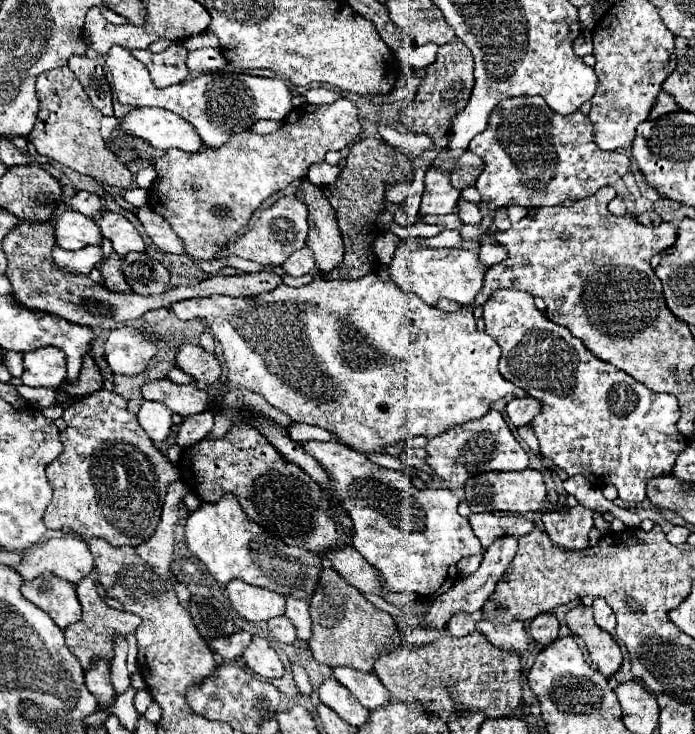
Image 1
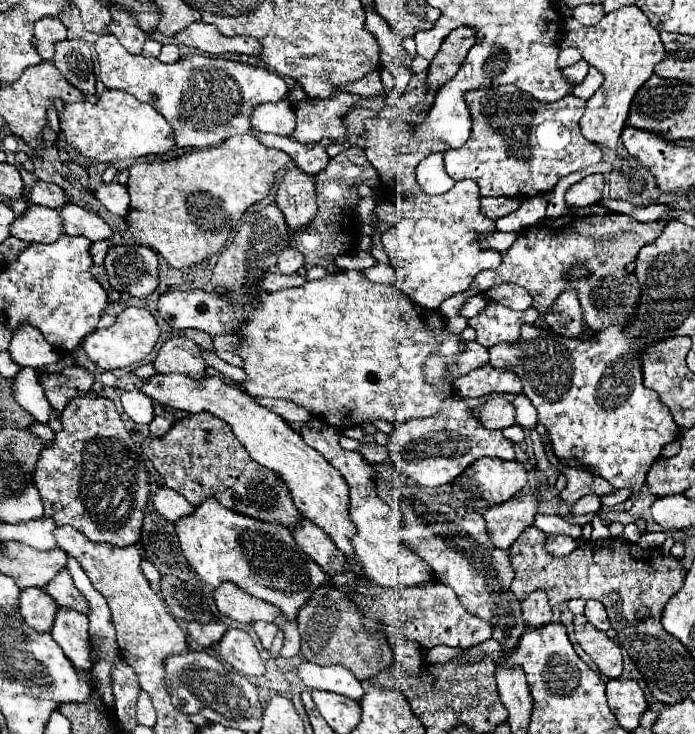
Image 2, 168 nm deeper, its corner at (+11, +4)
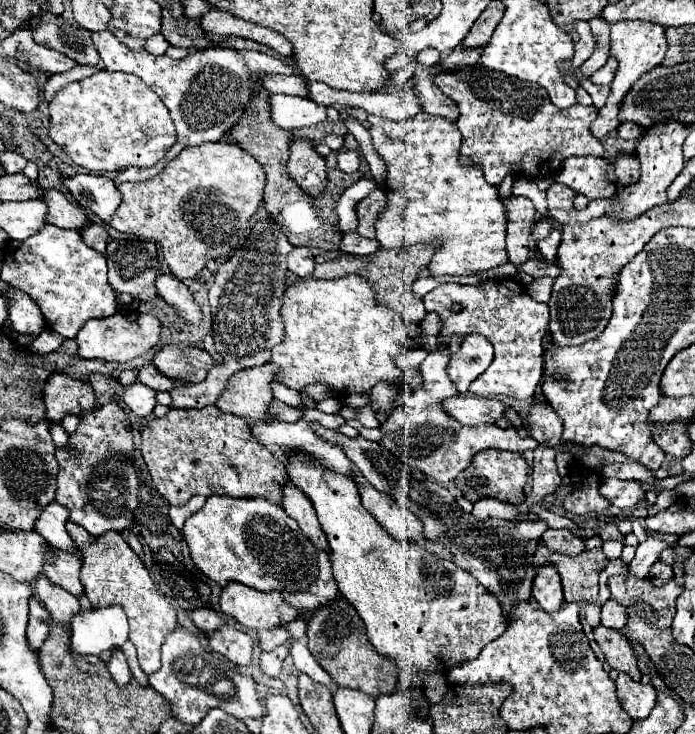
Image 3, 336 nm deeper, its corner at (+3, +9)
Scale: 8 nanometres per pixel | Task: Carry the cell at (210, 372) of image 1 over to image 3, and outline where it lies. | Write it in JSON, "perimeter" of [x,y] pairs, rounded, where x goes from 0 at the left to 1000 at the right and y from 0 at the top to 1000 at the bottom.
{"perimeter":[[[253,467],[253,470],[233,473],[222,484],[219,495],[239,514],[271,516],[273,522],[294,519],[299,505],[308,500],[305,484],[273,467]]]}

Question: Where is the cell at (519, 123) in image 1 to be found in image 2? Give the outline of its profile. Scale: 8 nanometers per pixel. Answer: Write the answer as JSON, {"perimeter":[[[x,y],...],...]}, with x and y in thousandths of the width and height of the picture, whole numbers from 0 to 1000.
{"perimeter":[[[740,114],[714,117],[714,120],[688,120],[668,128],[671,144],[679,155],[679,183],[673,193],[656,204],[639,210],[639,229],[653,245],[676,243],[691,253],[694,267],[734,267],[734,270],[760,270],[791,262],[800,248],[817,240],[826,232],[860,223],[866,207],[858,196],[840,191],[835,183],[835,161],[843,147],[843,136],[814,128],[797,142],[780,142],[760,125],[751,125]]]}

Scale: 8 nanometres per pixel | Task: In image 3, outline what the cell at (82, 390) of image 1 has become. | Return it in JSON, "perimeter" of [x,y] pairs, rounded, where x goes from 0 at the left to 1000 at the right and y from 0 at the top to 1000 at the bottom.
{"perimeter":[[[75,511],[63,527],[66,571],[86,574],[92,565],[115,565],[118,557],[138,552],[138,538],[129,522],[104,516],[101,511]]]}

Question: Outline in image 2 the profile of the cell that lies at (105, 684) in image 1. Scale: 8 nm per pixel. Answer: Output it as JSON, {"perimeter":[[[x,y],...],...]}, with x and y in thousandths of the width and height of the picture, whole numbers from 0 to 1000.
{"perimeter":[[[83,826],[72,866],[81,872],[81,877],[92,886],[92,891],[98,894],[98,899],[109,910],[129,913],[129,880],[127,880],[127,842],[124,842],[124,837]]]}

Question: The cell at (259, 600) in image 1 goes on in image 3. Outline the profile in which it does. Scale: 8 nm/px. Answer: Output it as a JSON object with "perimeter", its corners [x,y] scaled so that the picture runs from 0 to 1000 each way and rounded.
{"perimeter":[[[340,792],[319,800],[317,827],[325,838],[360,857],[386,857],[429,841],[426,827],[409,822],[406,808],[377,808]]]}

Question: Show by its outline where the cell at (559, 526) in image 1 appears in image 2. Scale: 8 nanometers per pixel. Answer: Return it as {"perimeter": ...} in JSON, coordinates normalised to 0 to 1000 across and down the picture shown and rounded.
{"perimeter":[[[843,673],[823,689],[823,703],[835,703],[835,700],[846,700],[846,698],[863,698],[863,692],[866,692],[866,678],[860,673]]]}

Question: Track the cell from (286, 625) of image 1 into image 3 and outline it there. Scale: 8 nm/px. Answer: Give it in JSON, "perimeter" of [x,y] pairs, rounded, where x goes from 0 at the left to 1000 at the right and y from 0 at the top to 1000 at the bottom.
{"perimeter":[[[406,851],[403,854],[391,854],[391,857],[374,857],[371,868],[374,868],[377,887],[391,887],[391,884],[397,884],[400,879],[406,879],[406,876],[412,876],[417,871],[414,860]]]}

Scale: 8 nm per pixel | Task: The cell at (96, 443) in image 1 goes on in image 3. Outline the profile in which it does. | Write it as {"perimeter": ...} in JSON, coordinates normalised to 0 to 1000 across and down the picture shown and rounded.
{"perimeter":[[[170,546],[121,560],[112,584],[98,593],[98,606],[81,612],[81,625],[81,683],[101,696],[101,710],[118,715],[138,732],[153,723],[176,726],[190,718],[193,696],[201,685],[201,650],[193,634],[190,582]]]}

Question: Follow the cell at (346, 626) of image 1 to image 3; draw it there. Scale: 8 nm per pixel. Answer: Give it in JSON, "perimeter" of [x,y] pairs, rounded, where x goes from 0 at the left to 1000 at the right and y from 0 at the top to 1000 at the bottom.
{"perimeter":[[[489,811],[472,824],[452,832],[443,843],[443,884],[455,901],[481,922],[486,936],[518,939],[535,950],[567,941],[573,931],[573,909],[567,898],[550,895],[527,868],[524,849],[512,830]]]}

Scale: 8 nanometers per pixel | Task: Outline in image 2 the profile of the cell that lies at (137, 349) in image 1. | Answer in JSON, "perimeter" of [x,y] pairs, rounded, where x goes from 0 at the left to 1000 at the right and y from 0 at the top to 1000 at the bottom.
{"perimeter":[[[187,417],[176,428],[167,431],[167,439],[161,444],[135,450],[127,458],[121,458],[118,474],[127,482],[127,488],[147,504],[170,504],[170,501],[181,501],[193,493],[207,490],[207,485],[216,482],[219,474],[224,471],[227,455],[230,452],[227,452],[227,441],[224,441],[222,431],[207,420]]]}

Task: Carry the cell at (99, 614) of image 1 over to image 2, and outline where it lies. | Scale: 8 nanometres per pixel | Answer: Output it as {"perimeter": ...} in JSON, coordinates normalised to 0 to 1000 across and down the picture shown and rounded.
{"perimeter":[[[86,777],[63,801],[69,807],[69,812],[75,812],[81,817],[83,826],[92,828],[104,828],[109,834],[124,837],[127,834],[127,820],[124,815],[112,807],[112,801],[104,793],[104,785],[98,785],[98,777]]]}

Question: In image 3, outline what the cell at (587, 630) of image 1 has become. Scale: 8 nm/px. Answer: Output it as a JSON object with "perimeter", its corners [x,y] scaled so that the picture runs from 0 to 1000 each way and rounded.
{"perimeter":[[[869,851],[855,854],[852,862],[855,862],[855,871],[858,871],[860,881],[866,884],[875,906],[881,906],[881,911],[889,911],[895,917],[904,917],[912,928],[921,928],[924,917],[915,906],[915,892],[906,881],[906,873],[898,868],[898,862],[872,857]]]}

